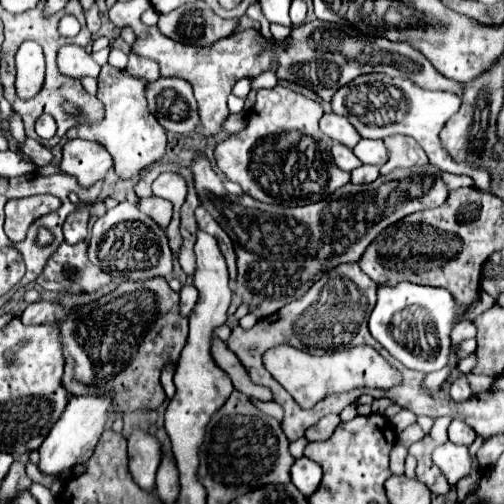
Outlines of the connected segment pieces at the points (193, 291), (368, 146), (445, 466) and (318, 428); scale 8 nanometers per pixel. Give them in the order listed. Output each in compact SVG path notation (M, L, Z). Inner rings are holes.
M185 284L185 286L181 288L179 296L181 296L181 314L183 314L183 316L189 316L191 310L195 308L195 302L197 302L197 298L199 298L199 292L197 292L197 288L195 288L193 284Z
M361 140L353 148L353 152L363 164L383 166L387 162L387 148L385 148L383 140Z
M453 442L441 444L433 452L433 462L439 466L439 470L449 480L449 484L457 484L461 478L465 478L471 472L469 448L457 446Z
M329 414L325 418L321 418L315 426L311 426L307 432L305 432L305 438L309 442L325 442L325 438L329 436L329 432L333 432L339 424L339 416L337 414Z

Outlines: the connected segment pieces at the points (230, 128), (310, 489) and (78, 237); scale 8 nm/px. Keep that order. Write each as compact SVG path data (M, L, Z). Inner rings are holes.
M239 112L239 114L231 114L227 120L225 120L225 132L227 134L233 134L233 132L239 132L247 126L247 112Z
M305 456L299 458L299 460L295 460L295 464L291 468L291 480L293 480L293 484L305 496L311 496L317 490L319 482L321 482L321 476L323 476L321 466L317 462L305 458Z
M89 206L67 216L67 220L63 224L63 234L65 234L67 244L77 244L87 238L87 234L89 234L87 220L89 220Z

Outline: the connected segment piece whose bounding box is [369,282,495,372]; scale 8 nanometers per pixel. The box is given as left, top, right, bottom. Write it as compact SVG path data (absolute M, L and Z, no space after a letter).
M401 282L397 286L381 286L377 290L377 304L369 318L371 336L389 350L403 366L419 372L441 370L449 362L451 348L451 330L461 320L473 320L483 310L489 310L495 300L479 288L477 302L473 306L461 306L445 288L419 286L411 282Z

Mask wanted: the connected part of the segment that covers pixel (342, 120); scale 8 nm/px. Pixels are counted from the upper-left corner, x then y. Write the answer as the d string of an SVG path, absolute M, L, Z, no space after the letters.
M333 112L331 114L323 114L319 126L321 126L323 134L327 134L335 142L341 142L341 144L345 144L349 148L353 148L361 140L359 132L355 130L355 126L345 116L337 116Z

